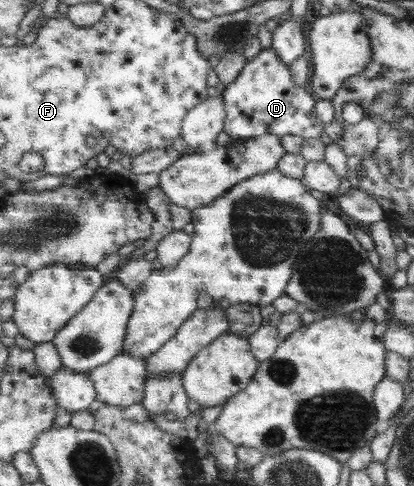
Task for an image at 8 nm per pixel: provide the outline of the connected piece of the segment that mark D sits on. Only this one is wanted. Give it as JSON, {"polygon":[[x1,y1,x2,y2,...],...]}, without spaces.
{"polygon":[[271,46,263,49,223,92,227,109,224,132,233,140,270,135,297,135,304,139,319,137,326,123,319,120,315,95,293,80,291,69]]}

